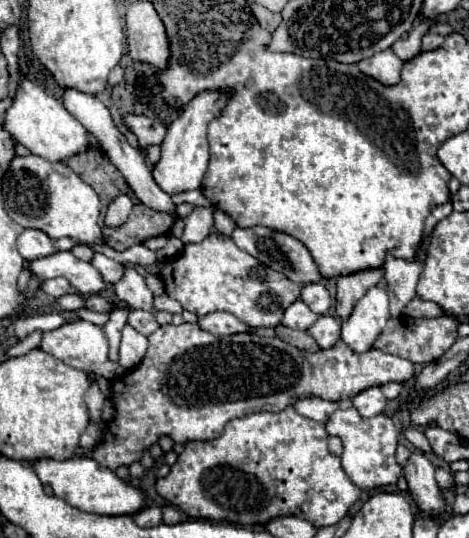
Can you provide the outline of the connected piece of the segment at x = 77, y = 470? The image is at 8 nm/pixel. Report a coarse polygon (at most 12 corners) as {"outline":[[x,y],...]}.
{"outline":[[86,456],[38,460],[42,484],[92,514],[132,516],[144,492]]}

